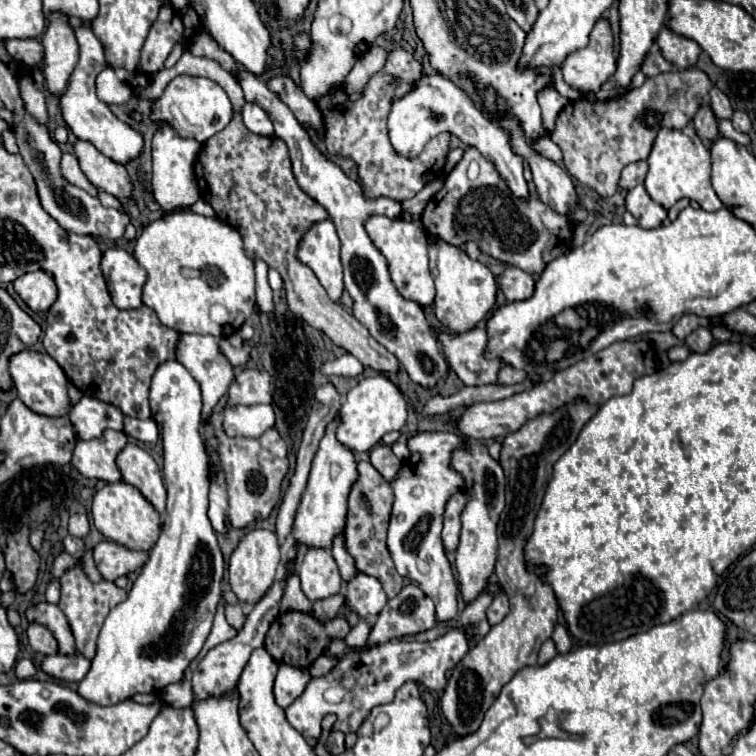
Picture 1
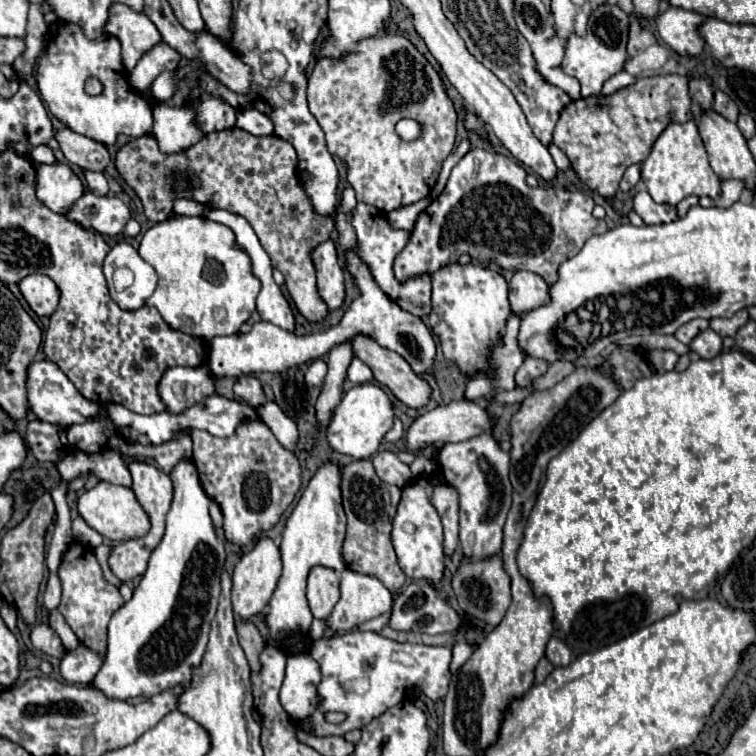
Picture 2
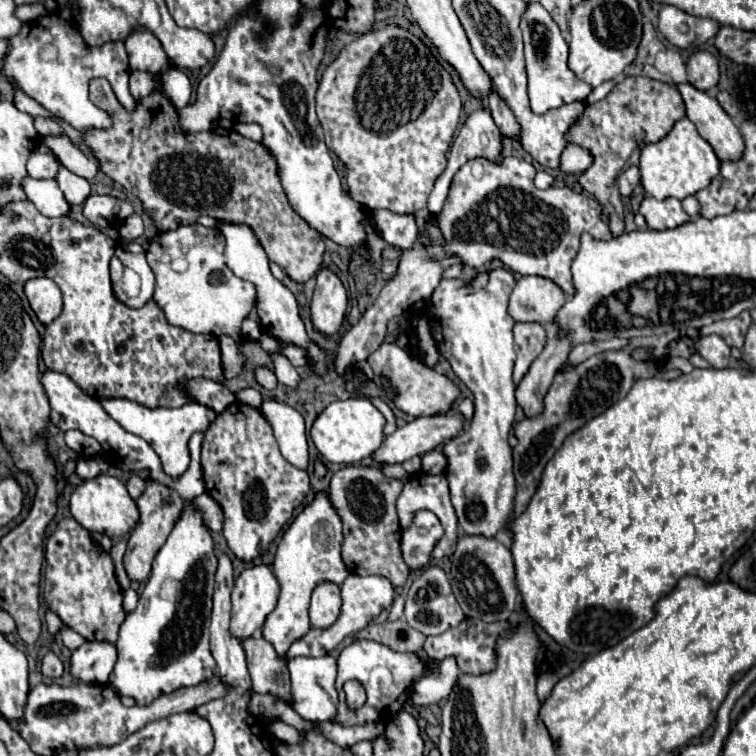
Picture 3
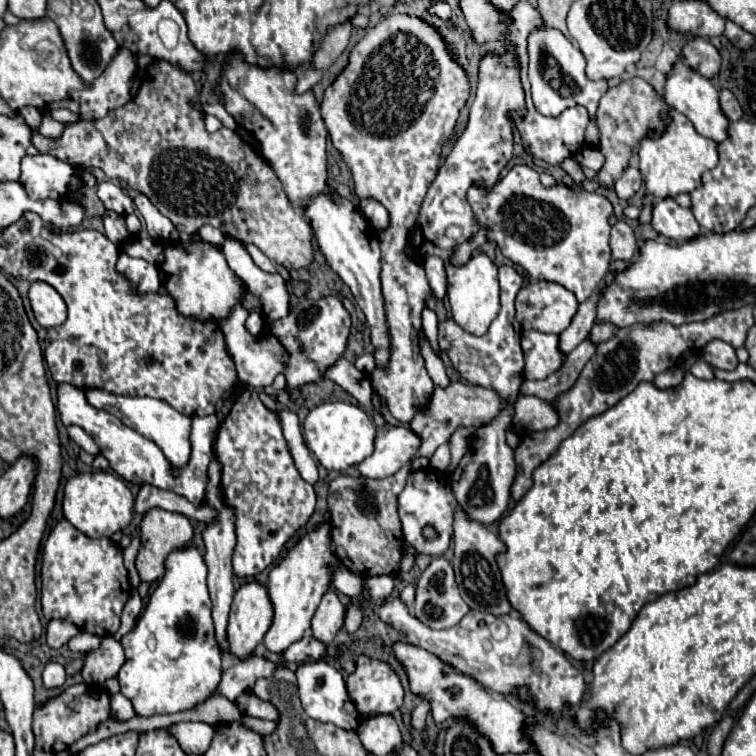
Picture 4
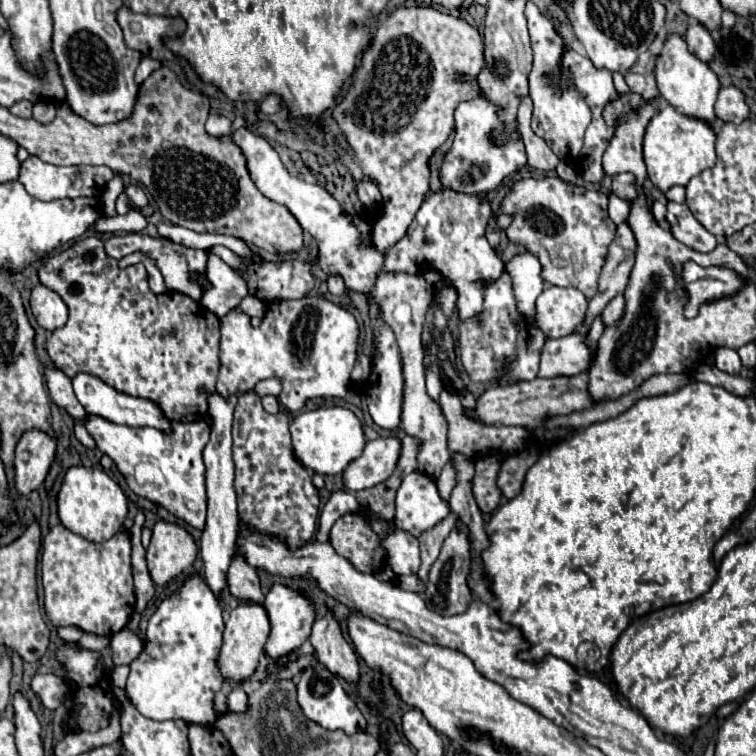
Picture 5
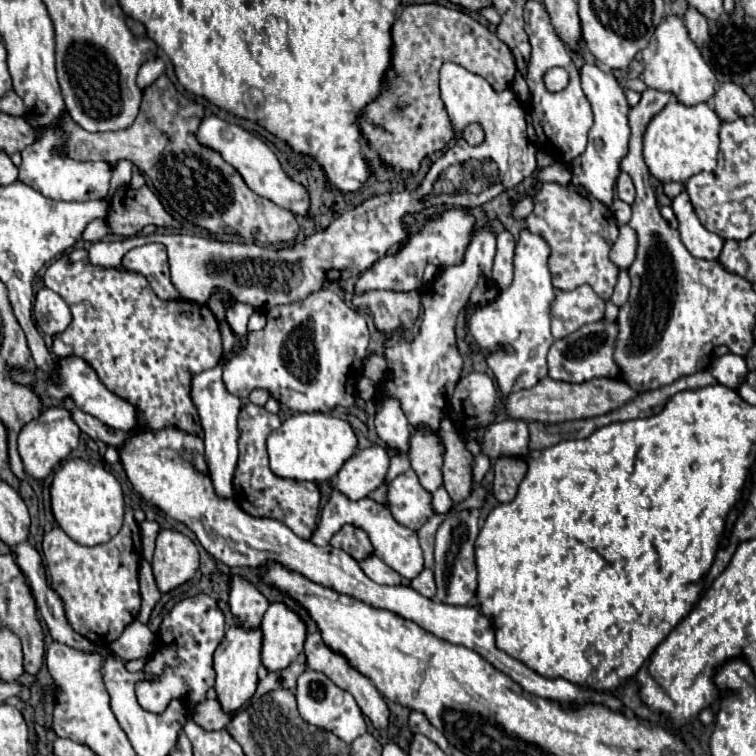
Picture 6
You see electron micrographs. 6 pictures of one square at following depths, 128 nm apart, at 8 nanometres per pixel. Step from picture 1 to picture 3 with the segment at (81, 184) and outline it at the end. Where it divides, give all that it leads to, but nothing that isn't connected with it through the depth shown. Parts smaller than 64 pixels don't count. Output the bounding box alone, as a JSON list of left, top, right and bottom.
[22,176,70,216]

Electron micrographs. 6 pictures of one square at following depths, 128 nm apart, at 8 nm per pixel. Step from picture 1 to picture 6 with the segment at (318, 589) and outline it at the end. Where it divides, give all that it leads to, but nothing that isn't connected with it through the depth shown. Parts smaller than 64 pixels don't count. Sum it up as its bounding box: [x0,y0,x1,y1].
[304,634,390,730]

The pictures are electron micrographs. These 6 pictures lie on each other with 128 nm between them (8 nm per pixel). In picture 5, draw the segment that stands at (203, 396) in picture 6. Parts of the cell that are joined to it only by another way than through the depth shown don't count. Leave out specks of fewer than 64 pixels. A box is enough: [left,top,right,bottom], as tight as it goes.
[202,392,238,596]

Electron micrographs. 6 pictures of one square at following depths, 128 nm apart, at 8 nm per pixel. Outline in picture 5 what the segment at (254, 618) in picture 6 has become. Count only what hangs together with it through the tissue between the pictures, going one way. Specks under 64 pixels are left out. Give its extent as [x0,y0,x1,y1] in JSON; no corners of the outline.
[228,556,264,606]

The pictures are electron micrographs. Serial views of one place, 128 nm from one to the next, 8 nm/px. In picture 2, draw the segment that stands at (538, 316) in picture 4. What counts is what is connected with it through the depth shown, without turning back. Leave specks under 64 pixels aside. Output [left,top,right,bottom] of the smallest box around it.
[510,270,550,314]

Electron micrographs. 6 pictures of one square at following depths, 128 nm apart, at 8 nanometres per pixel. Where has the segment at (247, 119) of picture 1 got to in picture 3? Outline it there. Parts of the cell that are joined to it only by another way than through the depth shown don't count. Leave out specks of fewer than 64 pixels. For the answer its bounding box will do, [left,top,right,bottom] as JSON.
[234,124,262,142]

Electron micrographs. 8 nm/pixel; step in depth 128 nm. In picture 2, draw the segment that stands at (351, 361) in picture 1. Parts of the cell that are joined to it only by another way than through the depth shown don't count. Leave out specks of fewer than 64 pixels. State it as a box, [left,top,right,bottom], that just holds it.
[304,358,372,386]

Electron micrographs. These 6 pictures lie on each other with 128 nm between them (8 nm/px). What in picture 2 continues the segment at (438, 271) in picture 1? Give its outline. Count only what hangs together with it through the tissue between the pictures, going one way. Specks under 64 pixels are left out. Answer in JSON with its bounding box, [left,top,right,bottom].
[430,262,510,378]

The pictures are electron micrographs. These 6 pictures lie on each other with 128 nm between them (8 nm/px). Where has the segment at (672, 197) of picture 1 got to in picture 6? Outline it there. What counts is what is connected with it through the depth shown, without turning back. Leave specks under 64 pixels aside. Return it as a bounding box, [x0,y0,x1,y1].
[644,100,720,182]

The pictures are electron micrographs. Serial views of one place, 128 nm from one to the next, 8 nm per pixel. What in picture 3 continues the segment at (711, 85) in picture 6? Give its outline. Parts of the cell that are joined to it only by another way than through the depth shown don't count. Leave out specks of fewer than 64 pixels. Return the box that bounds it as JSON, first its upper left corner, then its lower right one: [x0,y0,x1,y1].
[676,82,744,160]

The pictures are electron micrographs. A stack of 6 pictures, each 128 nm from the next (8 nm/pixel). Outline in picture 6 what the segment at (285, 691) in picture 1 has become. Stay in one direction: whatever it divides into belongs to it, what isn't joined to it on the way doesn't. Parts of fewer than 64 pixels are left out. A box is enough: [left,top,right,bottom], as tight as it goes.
[296,668,366,742]

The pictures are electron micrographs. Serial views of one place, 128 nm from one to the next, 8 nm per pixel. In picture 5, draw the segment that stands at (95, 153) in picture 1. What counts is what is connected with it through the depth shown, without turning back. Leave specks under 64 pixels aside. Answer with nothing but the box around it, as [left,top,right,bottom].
[8,100,32,118]

